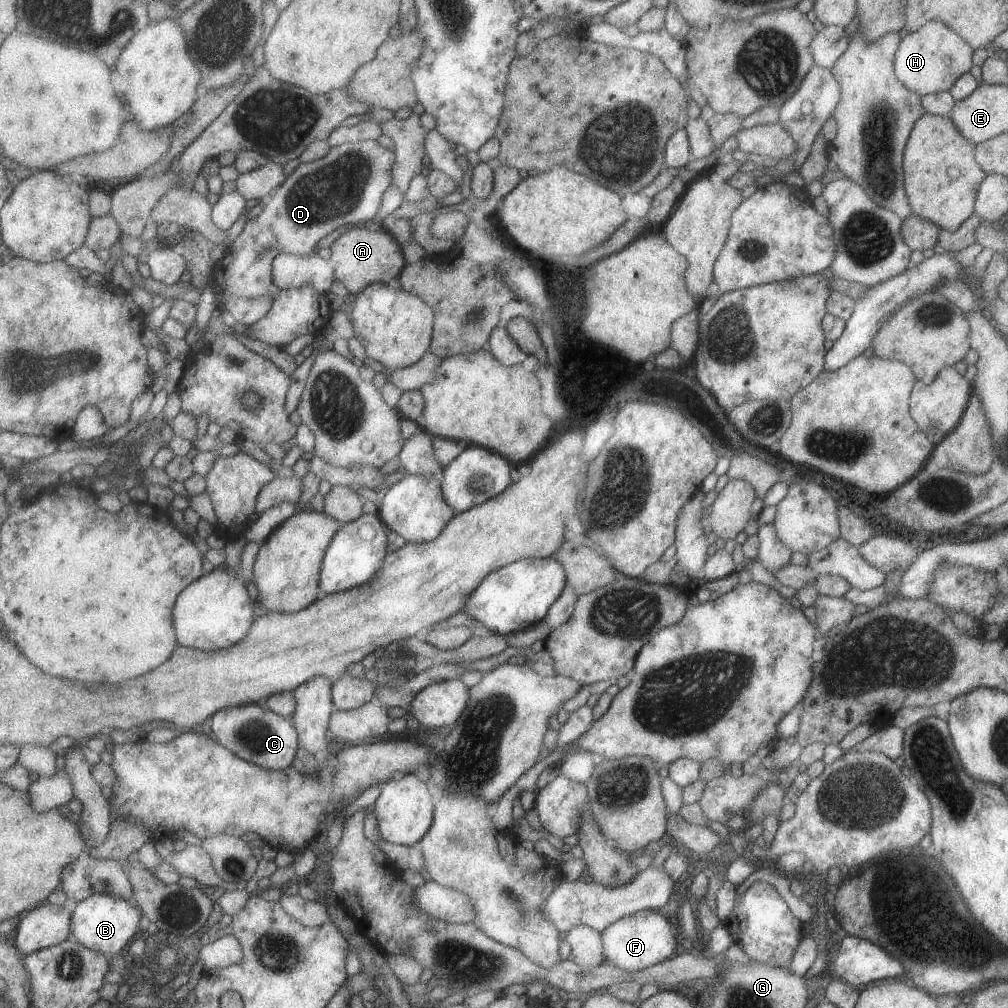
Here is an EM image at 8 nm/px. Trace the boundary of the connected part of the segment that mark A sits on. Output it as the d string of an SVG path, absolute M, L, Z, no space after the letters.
M356 227L342 235L332 245L332 260L338 268L338 278L344 282L352 294L362 294L374 283L388 283L392 278L400 278L406 270L407 261L401 242L385 229Z

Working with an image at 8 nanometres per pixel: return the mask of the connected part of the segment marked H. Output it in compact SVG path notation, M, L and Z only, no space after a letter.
M930 21L901 38L895 52L895 73L900 82L912 92L924 95L949 91L964 73L972 68L974 49L945 22Z

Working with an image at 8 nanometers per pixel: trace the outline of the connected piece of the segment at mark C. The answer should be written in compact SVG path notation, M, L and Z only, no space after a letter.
M265 702L246 703L224 709L214 716L211 728L224 746L243 759L270 770L282 770L292 766L302 747L301 736L293 719L269 709Z

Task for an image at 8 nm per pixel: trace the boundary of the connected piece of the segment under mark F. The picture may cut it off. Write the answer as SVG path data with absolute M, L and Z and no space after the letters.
M644 909L622 917L601 932L606 962L634 977L642 969L665 961L680 951L676 946L676 929L676 926L672 927L672 920L658 909Z

